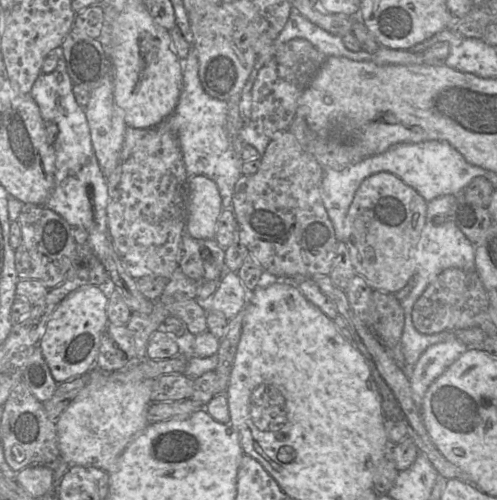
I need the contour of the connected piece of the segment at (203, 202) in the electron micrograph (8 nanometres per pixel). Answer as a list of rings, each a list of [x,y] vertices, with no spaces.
[[[207,176],[189,178],[186,196],[185,232],[196,239],[216,236],[216,223],[223,206],[217,184]]]

